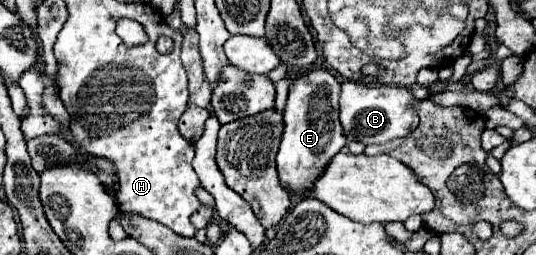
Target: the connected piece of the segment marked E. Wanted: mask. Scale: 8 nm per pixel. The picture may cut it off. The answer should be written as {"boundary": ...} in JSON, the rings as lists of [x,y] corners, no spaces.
{"boundary":[[[310,70],[292,82],[284,108],[284,134],[276,158],[278,176],[284,188],[304,196],[330,158],[346,146],[346,136],[338,120],[338,100],[340,82],[328,70]]]}

